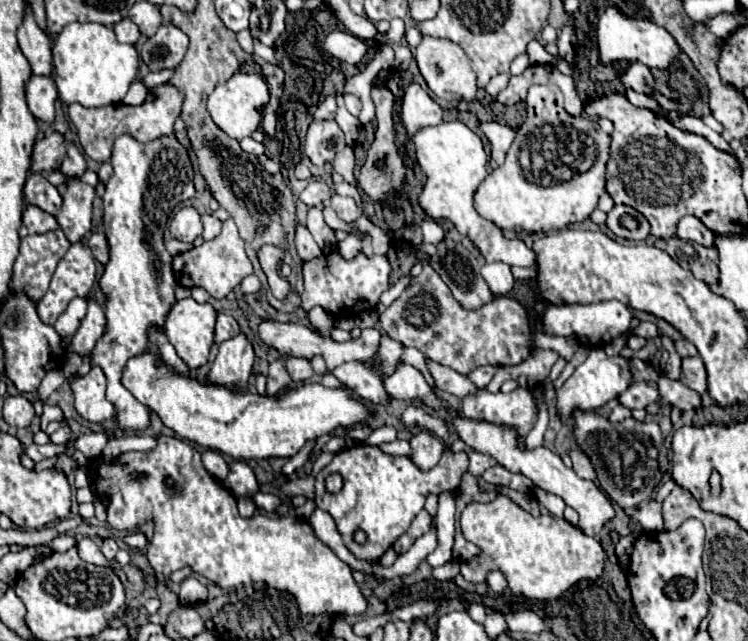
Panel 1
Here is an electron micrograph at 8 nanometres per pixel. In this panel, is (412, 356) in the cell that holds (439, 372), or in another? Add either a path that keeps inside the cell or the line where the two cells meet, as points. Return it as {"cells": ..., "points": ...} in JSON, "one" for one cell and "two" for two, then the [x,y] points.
{"cells":"two","points":[[426,357],[425,364],[427,370],[429,371],[429,374],[431,374],[431,376],[433,377],[435,387]]}

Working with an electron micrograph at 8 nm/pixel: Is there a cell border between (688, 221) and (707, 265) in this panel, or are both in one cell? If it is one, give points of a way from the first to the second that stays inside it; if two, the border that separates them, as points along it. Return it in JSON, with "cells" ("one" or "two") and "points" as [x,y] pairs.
{"cells":"two","points":[[676,235],[681,240],[689,241],[695,243],[696,245],[700,244],[701,246],[705,246],[705,248],[714,247]]}

